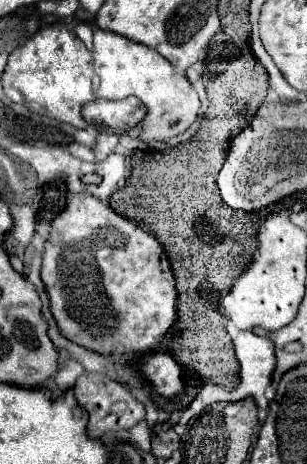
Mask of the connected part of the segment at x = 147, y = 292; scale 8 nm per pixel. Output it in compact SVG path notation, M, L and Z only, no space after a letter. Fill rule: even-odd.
M90 194L70 198L66 210L52 220L50 238L42 256L42 282L50 298L50 312L62 336L98 354L150 354L176 322L176 284L168 256L156 236L116 214Z

